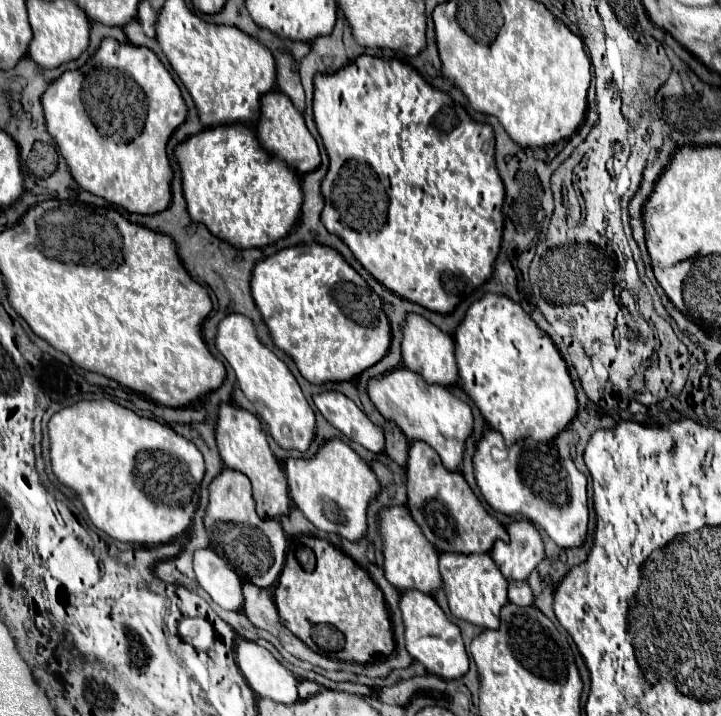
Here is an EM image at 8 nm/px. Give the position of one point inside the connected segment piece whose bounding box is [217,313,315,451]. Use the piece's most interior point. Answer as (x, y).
(263, 377)

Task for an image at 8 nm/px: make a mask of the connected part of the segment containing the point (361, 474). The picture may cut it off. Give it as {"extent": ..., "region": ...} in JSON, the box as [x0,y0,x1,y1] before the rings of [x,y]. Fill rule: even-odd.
{"extent":[285,439,381,541],"region":[[[341,439],[327,441],[313,459],[287,459],[285,473],[293,503],[321,531],[359,541],[367,533],[367,507],[381,485],[371,467]]]}

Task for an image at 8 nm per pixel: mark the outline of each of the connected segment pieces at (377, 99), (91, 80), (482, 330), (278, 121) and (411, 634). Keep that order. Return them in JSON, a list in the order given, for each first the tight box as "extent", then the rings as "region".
[{"extent":[313,55,505,315],"region":[[[361,55],[343,71],[335,71],[335,75],[319,75],[315,79],[315,97],[313,97],[313,113],[323,145],[329,153],[329,171],[321,183],[321,193],[325,199],[323,223],[329,233],[339,235],[345,245],[351,249],[355,259],[389,291],[395,295],[419,303],[425,309],[437,311],[441,315],[453,313],[453,309],[461,303],[465,295],[483,285],[491,273],[493,263],[501,247],[503,235],[503,199],[505,187],[495,167],[495,135],[489,123],[473,121],[467,111],[455,103],[447,93],[429,85],[413,67],[399,59],[379,59],[371,55]]]},{"extent":[41,39,187,215],"region":[[[103,39],[99,51],[95,53],[95,77],[85,75],[81,69],[65,71],[47,87],[41,103],[47,131],[55,139],[73,179],[81,189],[103,197],[109,203],[121,205],[129,213],[153,215],[169,207],[173,169],[167,159],[167,141],[173,131],[185,123],[187,105],[171,73],[151,49]]]},{"extent":[453,295,577,445],"region":[[[483,295],[467,309],[467,315],[457,327],[453,339],[459,365],[459,385],[475,401],[485,421],[505,437],[507,445],[513,445],[519,439],[551,441],[577,415],[577,393],[559,349],[519,303],[505,295]]]},{"extent":[257,91,321,175],"region":[[[271,91],[261,99],[261,119],[257,125],[257,135],[263,147],[267,147],[267,151],[273,151],[279,159],[287,161],[289,167],[295,167],[295,171],[301,175],[311,173],[321,165],[321,155],[315,137],[305,127],[303,115],[281,91]]]},{"extent":[401,591,469,679],"region":[[[407,591],[401,595],[401,613],[405,623],[405,641],[409,655],[423,663],[429,673],[443,677],[443,679],[459,679],[469,669],[469,657],[461,639],[461,631],[455,623],[447,619],[443,609],[437,605],[437,601],[431,595],[419,593],[419,591]]]}]

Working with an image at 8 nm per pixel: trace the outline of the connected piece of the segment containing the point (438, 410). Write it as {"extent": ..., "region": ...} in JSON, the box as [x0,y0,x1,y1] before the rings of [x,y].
{"extent":[367,367,473,471],"region":[[[399,367],[379,379],[371,379],[367,391],[375,407],[379,407],[387,419],[393,419],[405,431],[405,437],[409,441],[419,439],[431,445],[449,471],[455,471],[461,465],[465,441],[473,433],[473,413],[471,407],[451,395],[447,387],[431,385],[413,371]]]}

